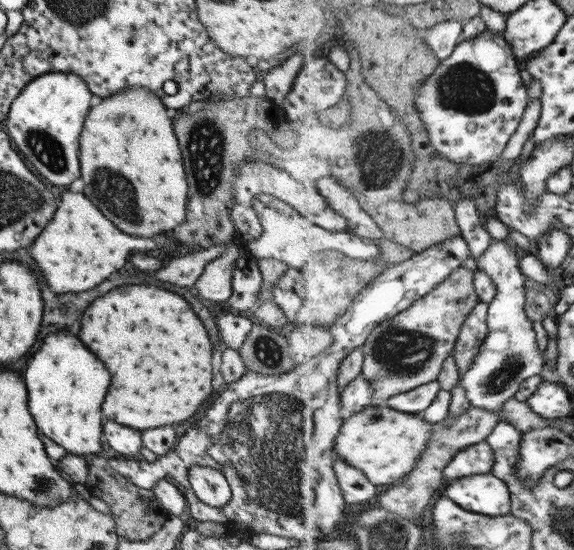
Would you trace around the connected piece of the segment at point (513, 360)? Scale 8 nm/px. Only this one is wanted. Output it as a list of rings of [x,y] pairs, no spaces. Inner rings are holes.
[[[493,239],[490,247],[477,259],[479,269],[494,280],[497,294],[489,303],[487,317],[488,335],[480,348],[480,354],[472,361],[470,370],[459,374],[459,384],[473,407],[498,412],[503,405],[515,398],[520,385],[544,371],[546,357],[538,349],[536,331],[526,315],[526,275],[520,269],[522,252],[510,240]]]

